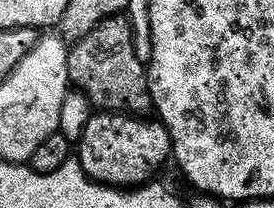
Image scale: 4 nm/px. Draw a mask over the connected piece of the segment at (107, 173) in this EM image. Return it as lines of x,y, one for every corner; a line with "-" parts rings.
95,111
76,141
76,158
86,176
111,188
133,188
147,183
165,160
171,159
170,135
157,118
131,116
124,112

